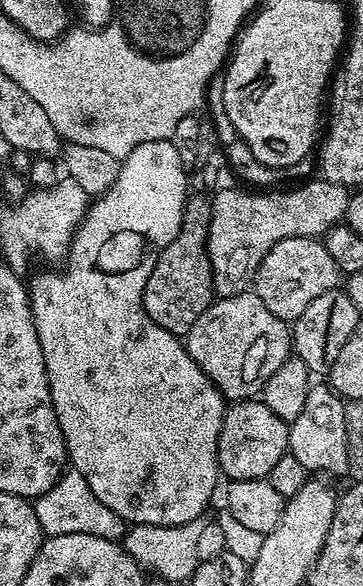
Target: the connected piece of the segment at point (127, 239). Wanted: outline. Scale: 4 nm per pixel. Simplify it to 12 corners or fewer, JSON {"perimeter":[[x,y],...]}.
{"perimeter":[[138,144],[32,319],[71,469],[186,526],[226,399],[144,311],[189,171]]}

